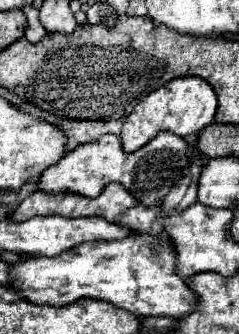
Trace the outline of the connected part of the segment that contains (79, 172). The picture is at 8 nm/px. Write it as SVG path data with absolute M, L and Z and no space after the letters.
M168 131L158 133L150 143L146 143L134 153L124 153L120 139L116 135L106 135L90 145L82 145L68 151L58 163L54 163L50 169L46 169L46 173L42 173L38 187L40 191L50 193L76 191L84 197L98 197L106 185L116 181L122 183L138 203L154 207L170 193L170 189L176 185L176 179L184 175L190 163L192 153L186 139Z

